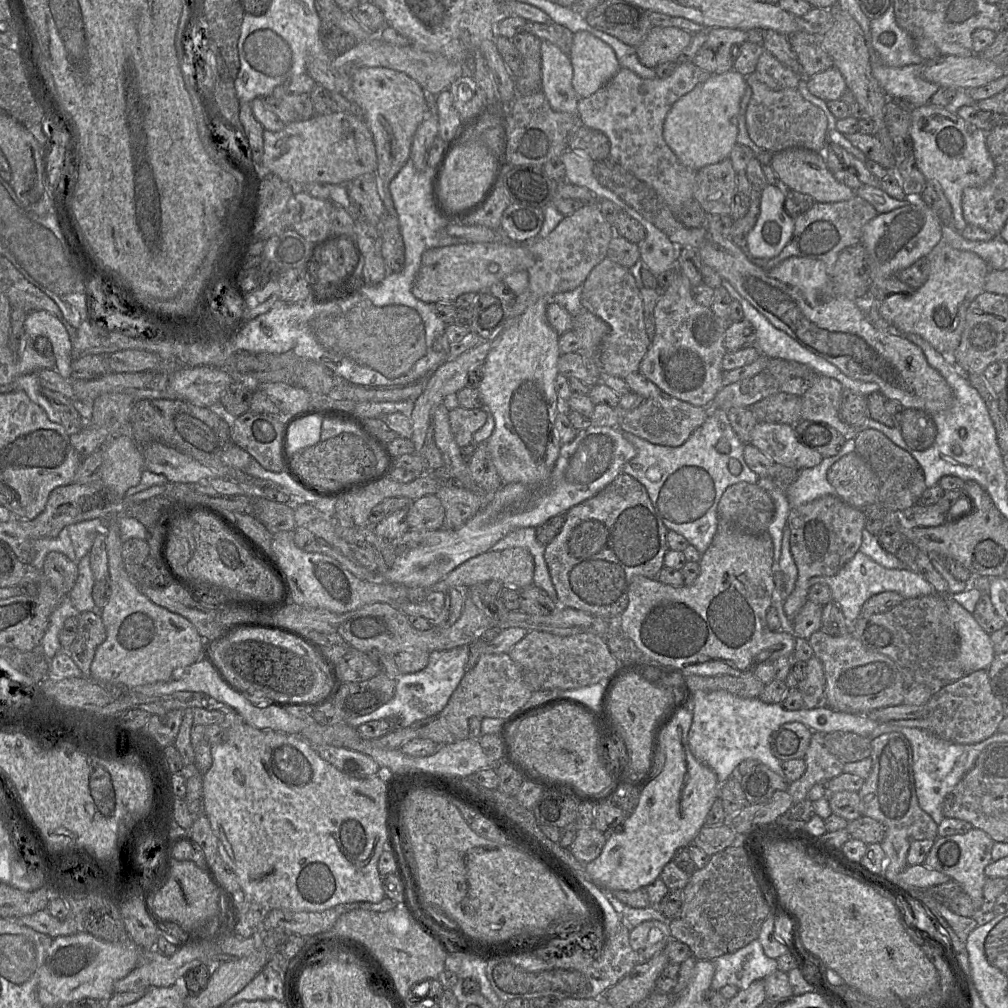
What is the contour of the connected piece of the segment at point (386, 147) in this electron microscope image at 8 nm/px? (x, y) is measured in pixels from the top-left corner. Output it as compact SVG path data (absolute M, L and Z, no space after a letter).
M386 67L358 68L352 73L351 82L355 102L362 110L376 148L378 192L387 214L397 216L389 186L410 158L413 136L427 111L426 92L407 74Z

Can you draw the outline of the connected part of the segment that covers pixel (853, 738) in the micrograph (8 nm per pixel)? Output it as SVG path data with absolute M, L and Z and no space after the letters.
M834 731L824 735L824 743L829 752L843 763L868 758L871 754L871 741L868 736L846 731Z

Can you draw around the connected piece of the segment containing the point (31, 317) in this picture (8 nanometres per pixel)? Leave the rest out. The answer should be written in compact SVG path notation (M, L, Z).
M47 311L30 313L24 321L24 330L28 337L34 339L44 336L52 345L56 358L55 370L65 379L71 377L71 350L72 344L69 334L63 324Z

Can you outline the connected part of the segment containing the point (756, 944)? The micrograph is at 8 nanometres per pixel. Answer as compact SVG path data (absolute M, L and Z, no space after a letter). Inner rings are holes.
M758 939L753 940L736 952L725 954L713 960L715 966L711 989L719 991L726 985L734 985L739 990L746 989L755 980L766 978L777 970L777 961L767 957Z

